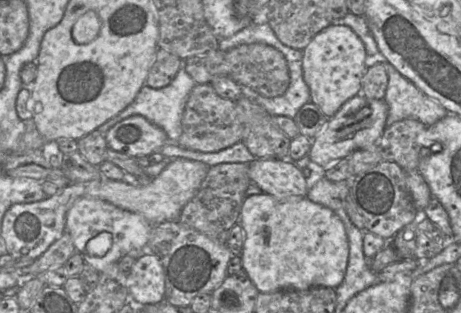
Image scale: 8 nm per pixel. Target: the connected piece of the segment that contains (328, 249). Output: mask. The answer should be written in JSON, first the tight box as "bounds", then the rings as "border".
{"bounds":[239,192,349,292],"border":[[[262,192],[244,197],[239,223],[245,231],[240,255],[242,267],[259,292],[306,290],[314,287],[335,289],[342,283],[348,265],[349,244],[343,222],[331,209],[306,196],[278,197]]]}

